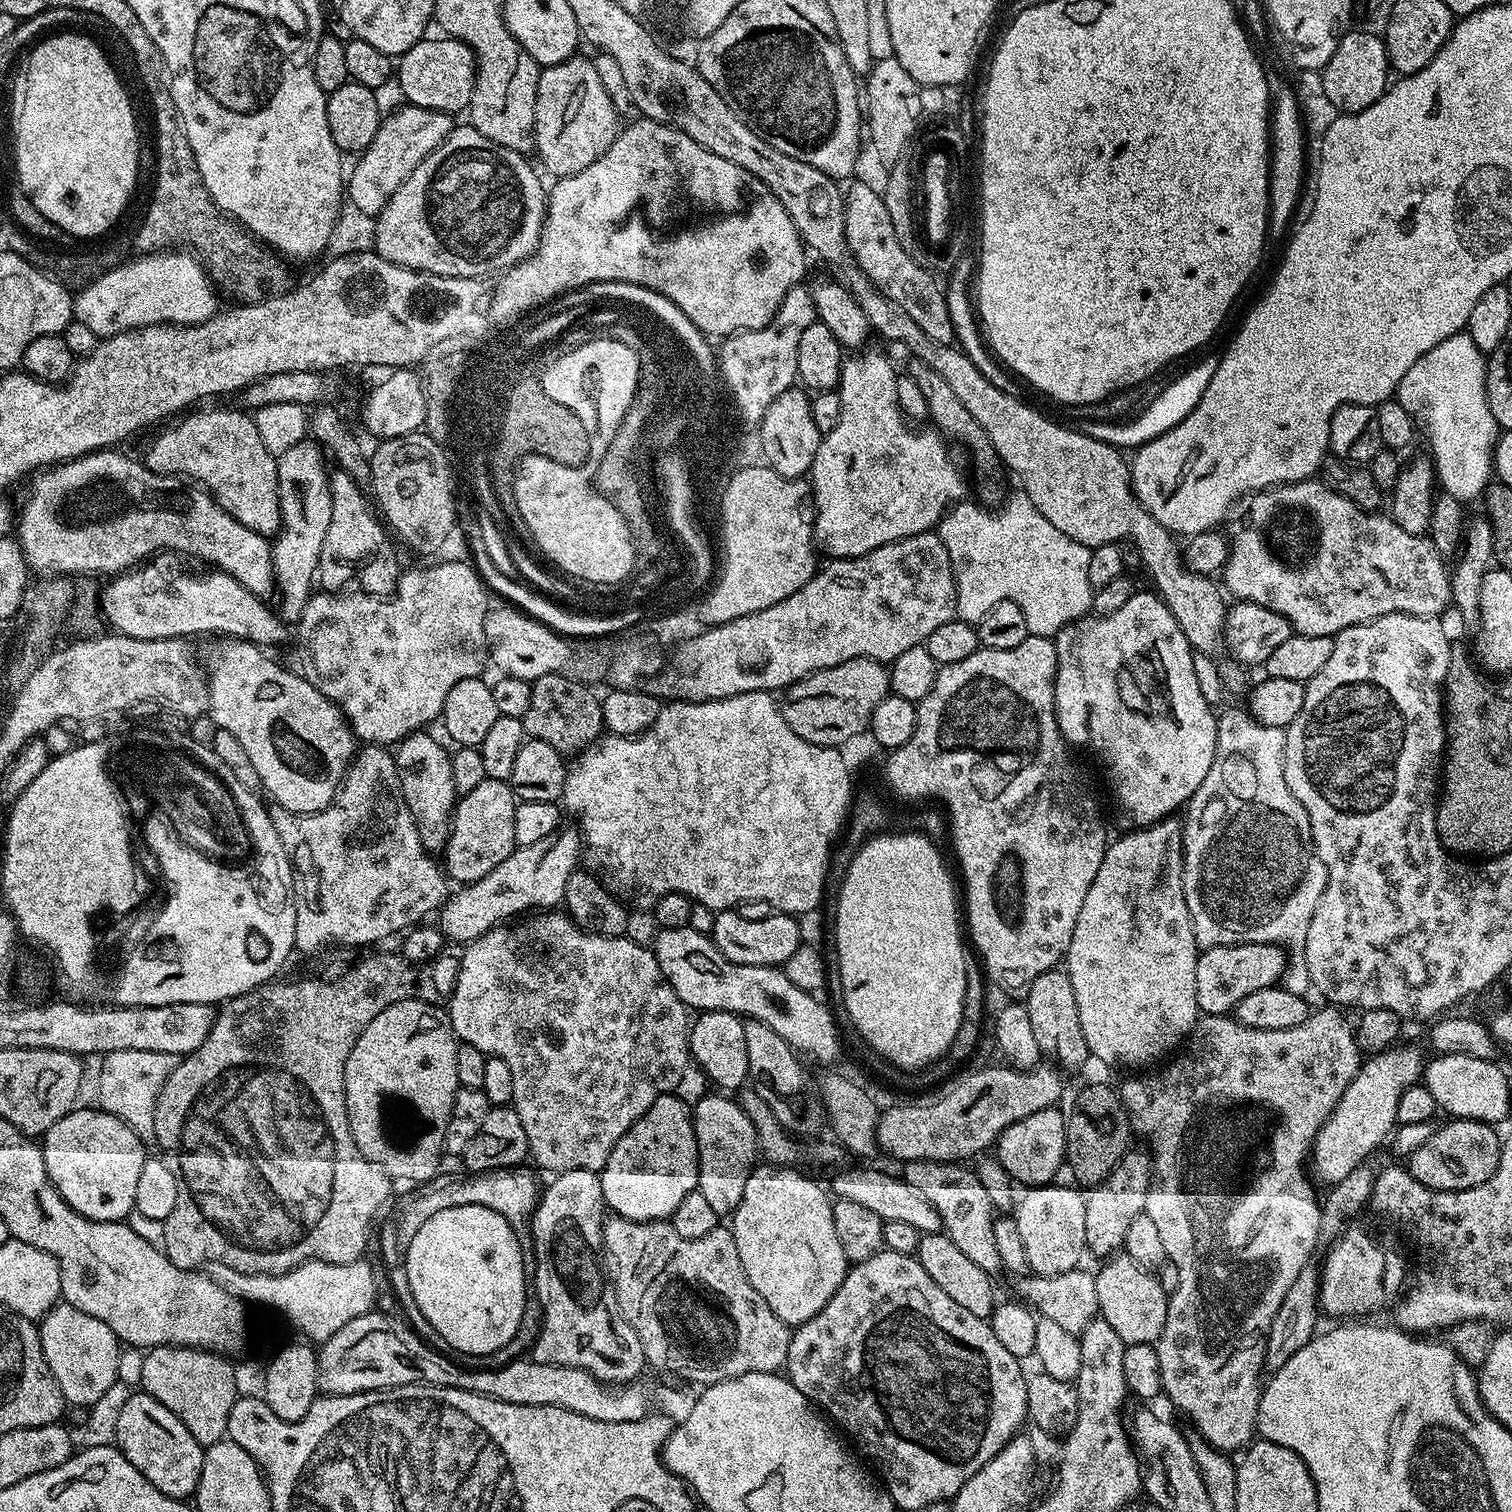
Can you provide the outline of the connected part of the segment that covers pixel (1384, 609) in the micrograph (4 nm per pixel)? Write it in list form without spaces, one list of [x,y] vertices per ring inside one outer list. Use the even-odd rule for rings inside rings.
[[[1313,478],[1311,480],[1299,480],[1293,484],[1278,484],[1275,488],[1266,488],[1263,492],[1257,492],[1247,501],[1248,513],[1244,516],[1244,521],[1240,524],[1240,529],[1236,533],[1231,533],[1230,547],[1228,550],[1228,561],[1224,563],[1222,577],[1224,576],[1223,587],[1236,595],[1237,601],[1249,600],[1258,606],[1266,606],[1282,618],[1290,622],[1293,633],[1297,636],[1331,636],[1336,637],[1342,630],[1350,626],[1365,624],[1371,620],[1382,618],[1386,614],[1401,612],[1411,616],[1430,616],[1433,618],[1443,617],[1443,612],[1450,608],[1452,604],[1452,581],[1450,579],[1450,568],[1445,557],[1434,546],[1434,542],[1427,535],[1409,534],[1402,530],[1398,522],[1394,522],[1391,515],[1385,514],[1380,510],[1369,510],[1360,508],[1350,498],[1338,494],[1325,484],[1323,479]]]

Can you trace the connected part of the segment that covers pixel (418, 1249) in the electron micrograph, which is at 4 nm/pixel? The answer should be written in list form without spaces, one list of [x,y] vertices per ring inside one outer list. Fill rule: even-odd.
[[[477,1204],[438,1210],[438,1214],[429,1218],[422,1230],[414,1234],[414,1242],[410,1242],[403,1256],[402,1267],[410,1282],[410,1294],[414,1294],[414,1302],[418,1302],[418,1310],[422,1310],[426,1322],[442,1334],[453,1353],[477,1358],[503,1353],[506,1342],[514,1338],[522,1322],[526,1285],[518,1238],[502,1214],[494,1214],[494,1210],[486,1210],[486,1206]]]

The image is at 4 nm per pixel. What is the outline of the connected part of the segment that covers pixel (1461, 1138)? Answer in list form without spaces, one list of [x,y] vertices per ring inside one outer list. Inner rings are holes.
[[[1452,1118],[1447,1121],[1449,1124],[1439,1125],[1435,1132],[1430,1134],[1430,1138],[1423,1142],[1412,1154],[1407,1156],[1406,1167],[1408,1173],[1422,1186],[1430,1186],[1430,1190],[1442,1190],[1443,1192],[1457,1192],[1458,1190],[1470,1190],[1474,1186],[1482,1186],[1498,1170],[1500,1161],[1500,1146],[1502,1143],[1501,1133],[1496,1133],[1497,1129],[1491,1124],[1483,1124],[1481,1120],[1461,1120]]]

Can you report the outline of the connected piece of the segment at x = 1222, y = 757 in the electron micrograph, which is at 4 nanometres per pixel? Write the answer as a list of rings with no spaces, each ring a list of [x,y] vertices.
[[[1243,707],[1228,708],[1219,713],[1216,722],[1216,753],[1210,766],[1210,774],[1198,786],[1198,790],[1186,805],[1188,817],[1183,817],[1184,829],[1184,893],[1186,906],[1190,910],[1190,918],[1196,935],[1196,947],[1216,948],[1220,944],[1279,944],[1290,953],[1288,967],[1282,977],[1282,986],[1290,994],[1304,996],[1309,991],[1308,971],[1304,961],[1304,939],[1306,930],[1310,930],[1310,918],[1314,918],[1314,910],[1326,890],[1328,871],[1322,866],[1322,858],[1318,858],[1316,847],[1312,841],[1312,827],[1306,810],[1302,810],[1302,802],[1290,794],[1290,786],[1286,786],[1284,777],[1284,729],[1259,724]]]

